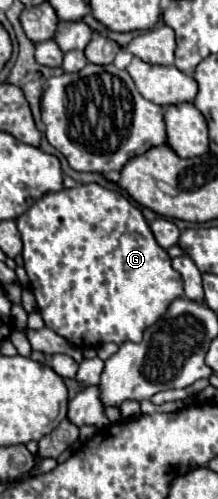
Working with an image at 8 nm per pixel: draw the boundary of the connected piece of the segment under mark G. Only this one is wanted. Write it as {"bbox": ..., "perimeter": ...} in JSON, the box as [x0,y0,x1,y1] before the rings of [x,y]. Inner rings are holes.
{"bbox":[18,184,182,348],"perimeter":[[[80,184],[72,190],[60,190],[56,194],[46,194],[44,198],[36,200],[30,210],[26,214],[22,214],[18,220],[18,230],[20,230],[20,236],[22,236],[22,242],[24,242],[24,268],[28,272],[28,278],[30,278],[30,288],[36,296],[36,302],[38,302],[38,310],[46,322],[48,328],[52,328],[58,336],[66,338],[70,344],[78,346],[78,348],[96,348],[104,342],[114,342],[114,344],[122,344],[122,342],[140,342],[142,340],[142,334],[148,326],[152,326],[166,310],[168,306],[172,304],[172,300],[180,298],[182,296],[182,278],[180,274],[172,268],[170,264],[170,256],[166,254],[164,248],[158,246],[158,242],[154,240],[152,236],[152,230],[148,228],[142,212],[130,202],[126,200],[120,192],[112,192],[112,190],[106,190],[98,184]]]}

